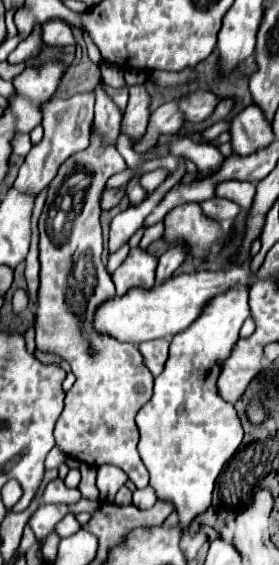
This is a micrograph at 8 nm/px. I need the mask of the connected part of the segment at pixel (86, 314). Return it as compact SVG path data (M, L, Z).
M97 87L95 93L97 93L95 123L91 131L89 149L83 149L81 153L73 153L73 157L61 163L59 173L49 183L47 201L39 217L41 287L39 287L39 299L37 299L35 333L37 333L37 349L43 353L59 355L63 361L71 365L71 371L75 375L75 383L65 393L65 407L55 425L55 441L57 441L59 451L65 457L71 457L87 465L95 465L95 467L115 465L127 473L127 477L135 483L137 489L143 489L149 485L149 473L137 453L139 429L135 423L135 415L153 395L153 375L145 367L143 355L139 353L139 349L127 343L119 343L111 337L99 337L97 333L91 331L91 321L93 321L93 313L97 305L111 299L115 293L113 281L101 259L101 253L103 253L103 237L101 237L101 223L99 223L101 195L105 191L107 179L127 167L115 147L115 141L121 129L121 113L113 105L111 97L103 93L101 87Z

